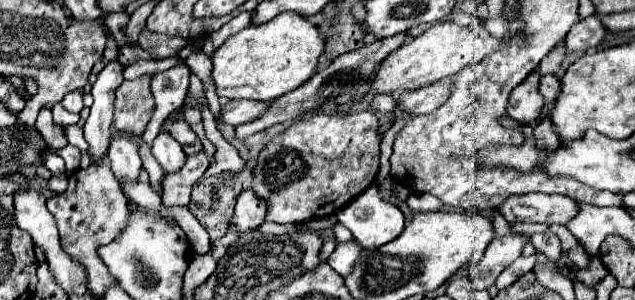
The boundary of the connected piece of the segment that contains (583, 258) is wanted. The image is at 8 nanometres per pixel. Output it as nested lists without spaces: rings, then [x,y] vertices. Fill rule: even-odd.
[[[580,244],[568,251],[568,257],[579,269],[586,268],[590,262],[590,256]]]

